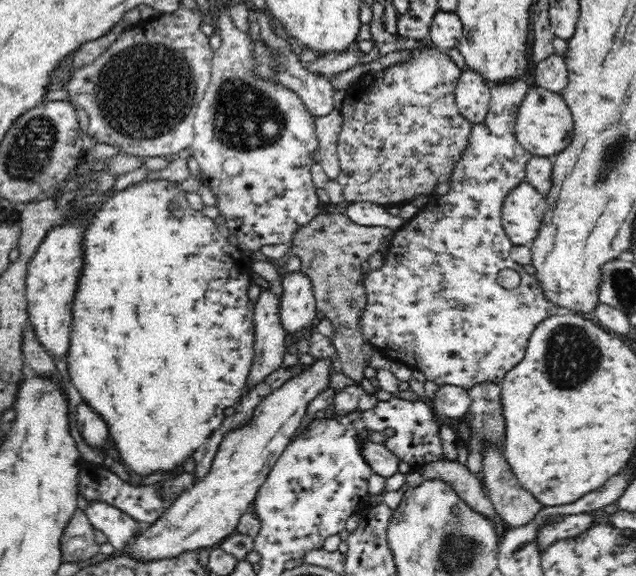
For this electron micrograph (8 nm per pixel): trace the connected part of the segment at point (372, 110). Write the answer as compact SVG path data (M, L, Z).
M440 48L412 50L411 58L407 62L395 64L382 71L366 72L346 90L342 108L339 110L343 117L343 124L336 146L340 162L340 173L337 175L336 180L342 188L345 201L350 203L367 202L383 206L401 206L402 204L411 203L420 195L431 196L440 184L450 180L454 173L455 165L460 162L462 154L468 147L473 125L459 112L456 105L454 90L460 75L461 68L449 56L446 56Z

